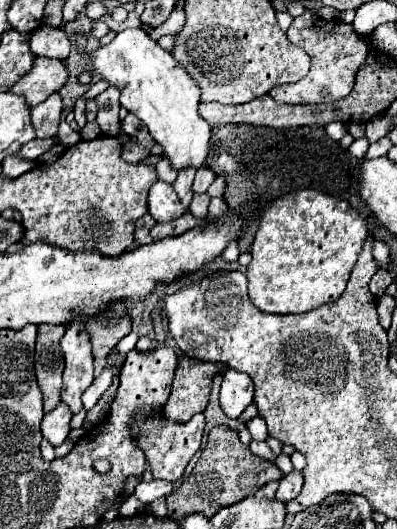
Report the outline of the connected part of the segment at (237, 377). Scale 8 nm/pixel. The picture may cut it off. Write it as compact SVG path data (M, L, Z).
M227 370L221 384L221 408L229 418L239 414L253 402L253 380L237 370Z

